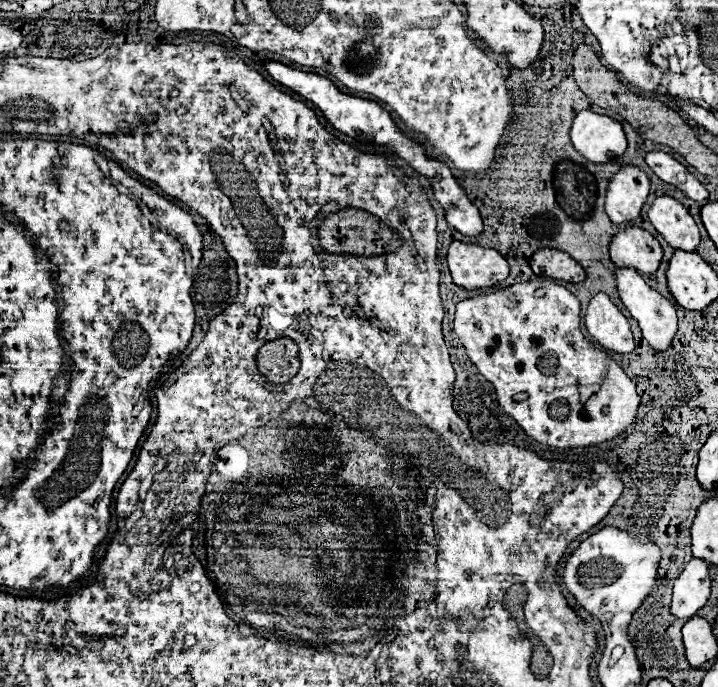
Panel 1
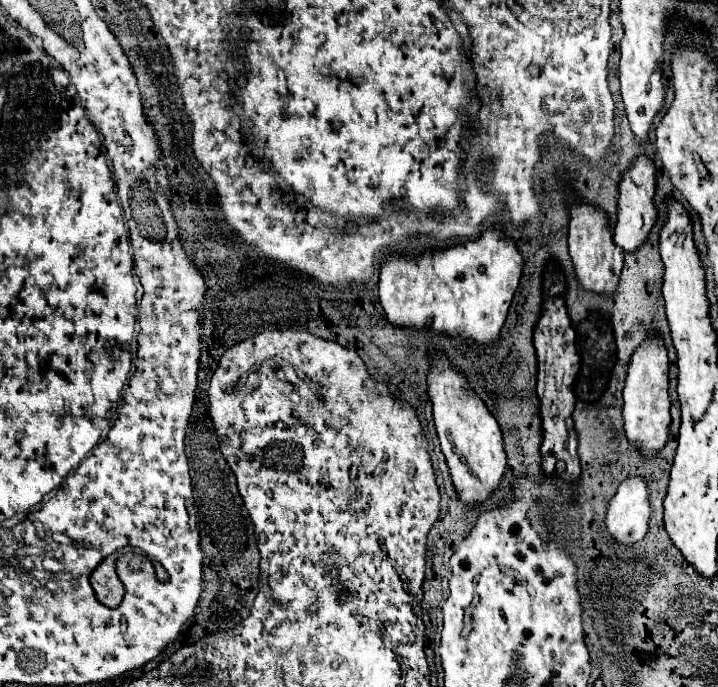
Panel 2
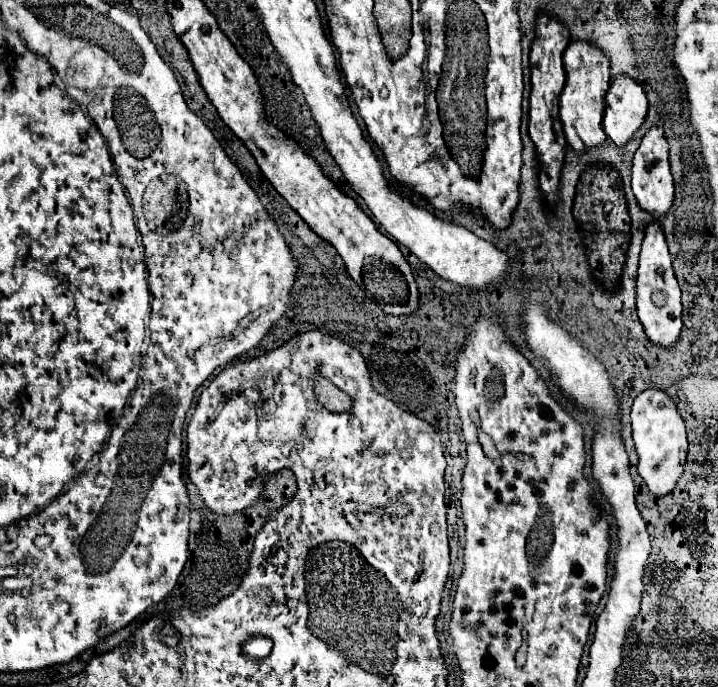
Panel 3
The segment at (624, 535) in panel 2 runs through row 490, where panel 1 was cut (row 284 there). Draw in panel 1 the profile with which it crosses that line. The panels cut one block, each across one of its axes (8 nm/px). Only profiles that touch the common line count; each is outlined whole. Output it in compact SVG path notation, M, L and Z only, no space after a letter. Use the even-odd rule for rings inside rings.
M618 268L614 272L616 276L616 284L618 284L618 296L624 302L624 306L628 308L628 312L632 314L632 318L638 322L638 326L642 328L644 338L648 340L648 344L656 350L666 350L672 346L674 334L678 330L678 318L676 318L676 308L670 300L666 300L664 296L660 296L654 288L650 288L644 278L634 270L634 268Z

